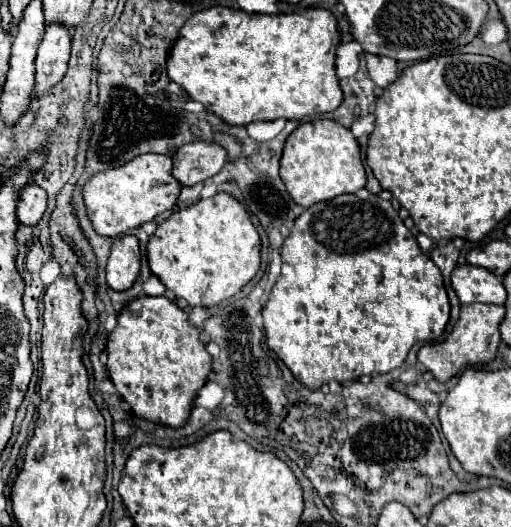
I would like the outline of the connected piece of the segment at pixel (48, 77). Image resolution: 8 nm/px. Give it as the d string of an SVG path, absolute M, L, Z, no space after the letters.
M60 25L46 27L46 33L38 47L38 57L36 57L36 85L34 85L32 99L40 99L64 77L66 65L70 59L70 41L72 41L72 35L66 27L60 27Z

